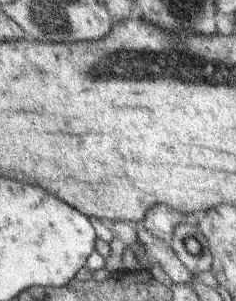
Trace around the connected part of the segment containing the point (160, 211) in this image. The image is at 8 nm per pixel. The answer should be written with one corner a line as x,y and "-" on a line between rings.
159,204
146,211
141,224
153,237
169,243
175,226
179,226
181,223
187,226
195,226
198,221
199,216
186,216
171,210
166,205

